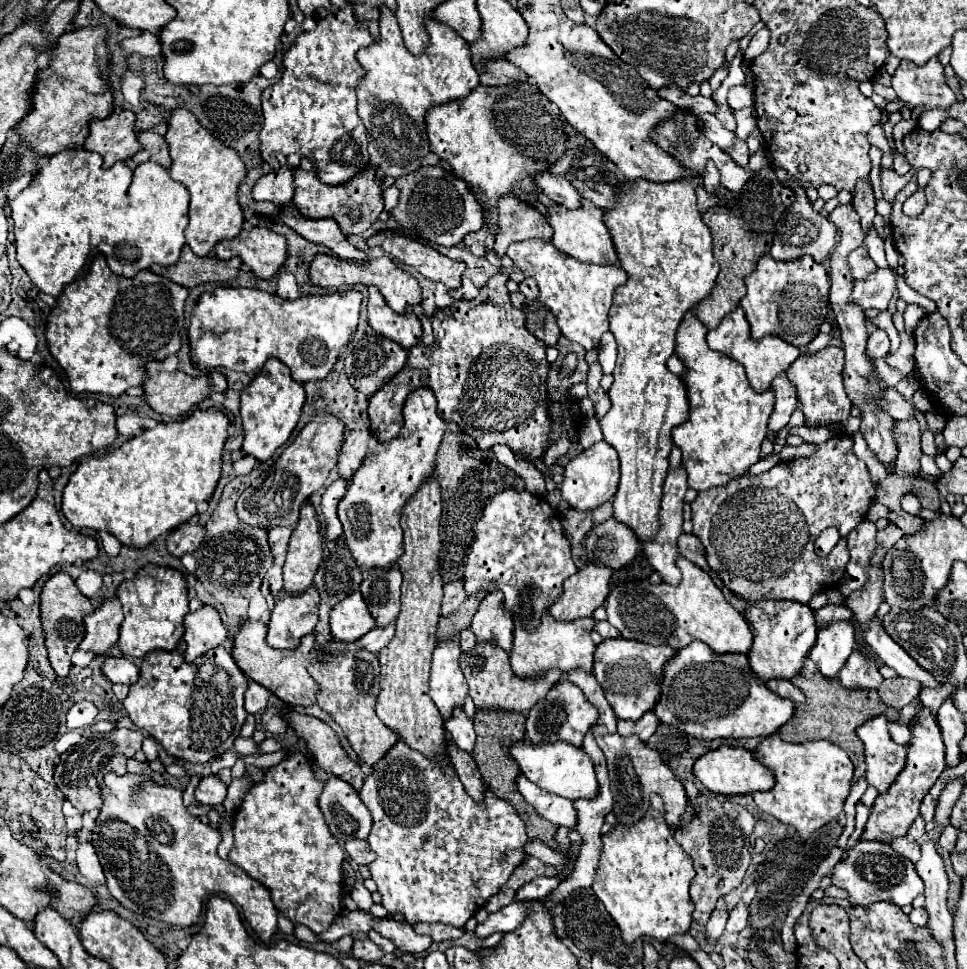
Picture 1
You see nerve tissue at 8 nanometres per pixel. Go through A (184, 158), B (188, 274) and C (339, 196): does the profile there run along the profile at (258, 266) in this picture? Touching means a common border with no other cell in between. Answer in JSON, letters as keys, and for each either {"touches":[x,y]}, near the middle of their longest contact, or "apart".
{"A":{"touches":[224,239]},"B":{"touches":[229,259]},"C":"apart"}

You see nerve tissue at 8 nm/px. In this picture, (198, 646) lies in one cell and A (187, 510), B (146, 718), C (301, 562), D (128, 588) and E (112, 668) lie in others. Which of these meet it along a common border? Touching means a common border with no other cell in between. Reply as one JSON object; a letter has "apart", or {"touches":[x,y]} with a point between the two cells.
{"A":"apart","B":{"touches":[199,656]},"C":"apart","D":{"touches":[183,626]},"E":"apart"}

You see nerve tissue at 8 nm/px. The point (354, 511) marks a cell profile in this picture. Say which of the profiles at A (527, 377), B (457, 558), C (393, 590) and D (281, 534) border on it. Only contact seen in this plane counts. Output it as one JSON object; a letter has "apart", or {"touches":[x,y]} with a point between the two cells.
{"A":{"touches":[436,410]},"B":{"touches":[439,447]},"C":{"touches":[379,567]},"D":"apart"}

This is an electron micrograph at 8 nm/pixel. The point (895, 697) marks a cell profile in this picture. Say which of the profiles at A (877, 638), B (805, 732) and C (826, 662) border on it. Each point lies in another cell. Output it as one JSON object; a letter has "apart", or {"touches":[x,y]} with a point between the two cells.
{"A":{"touches":[912,679]},"B":{"touches":[885,702]},"C":"apart"}

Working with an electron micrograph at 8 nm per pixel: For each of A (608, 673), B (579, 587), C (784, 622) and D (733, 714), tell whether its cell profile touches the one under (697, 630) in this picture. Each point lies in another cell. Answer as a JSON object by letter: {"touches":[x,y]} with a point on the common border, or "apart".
{"A":{"touches":[648,643]},"B":{"touches":[607,596]},"C":{"touches":[744,618]},"D":{"touches":[711,648]}}

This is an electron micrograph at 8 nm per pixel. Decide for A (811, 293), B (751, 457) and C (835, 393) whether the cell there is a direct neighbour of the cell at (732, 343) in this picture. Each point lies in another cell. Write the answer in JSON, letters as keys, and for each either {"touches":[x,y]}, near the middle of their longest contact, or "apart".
{"A":{"touches":[768,335]},"B":{"touches":[738,364]},"C":{"touches":[792,362]}}

